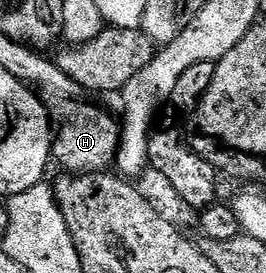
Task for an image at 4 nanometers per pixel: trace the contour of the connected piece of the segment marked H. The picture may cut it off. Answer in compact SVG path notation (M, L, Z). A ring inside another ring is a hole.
M61 98L54 102L49 109L51 122L51 156L54 164L60 165L60 170L71 175L80 173L101 173L110 170L115 164L115 155L119 150L119 122L104 108L97 109L93 105L85 105L84 100Z

